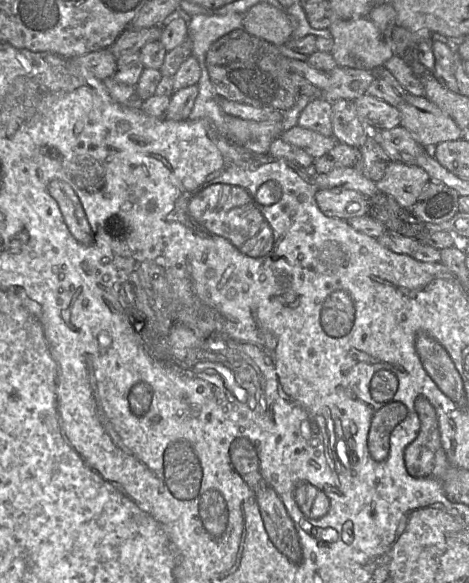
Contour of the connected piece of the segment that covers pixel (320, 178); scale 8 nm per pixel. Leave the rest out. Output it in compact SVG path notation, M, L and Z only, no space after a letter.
M340 167L323 174L314 173L314 183L319 189L355 190L366 197L378 191L375 182L355 167Z

